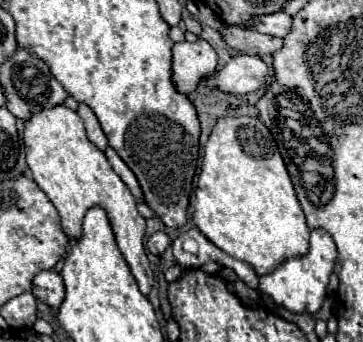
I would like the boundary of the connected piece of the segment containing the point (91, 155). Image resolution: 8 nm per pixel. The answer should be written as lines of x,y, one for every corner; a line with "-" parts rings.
58,104
56,108
44,108
40,112
32,112
32,116
24,122
22,138
24,138
26,162
32,172
32,178
56,206
62,218
62,228
70,236
70,240
76,240
80,236
82,218
92,208
92,204
106,208
110,224
114,228
118,248
124,254
140,286
140,292
148,296
154,276
144,252
146,220
136,210
134,196
120,180
120,176
112,170
106,154
98,148
92,148
92,144
88,144
88,136
84,136
84,122
80,120
78,112
70,110
64,104

